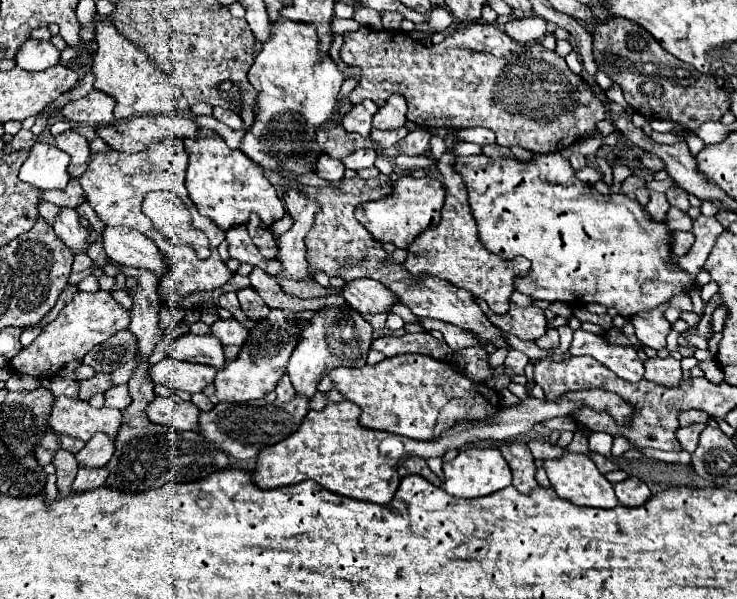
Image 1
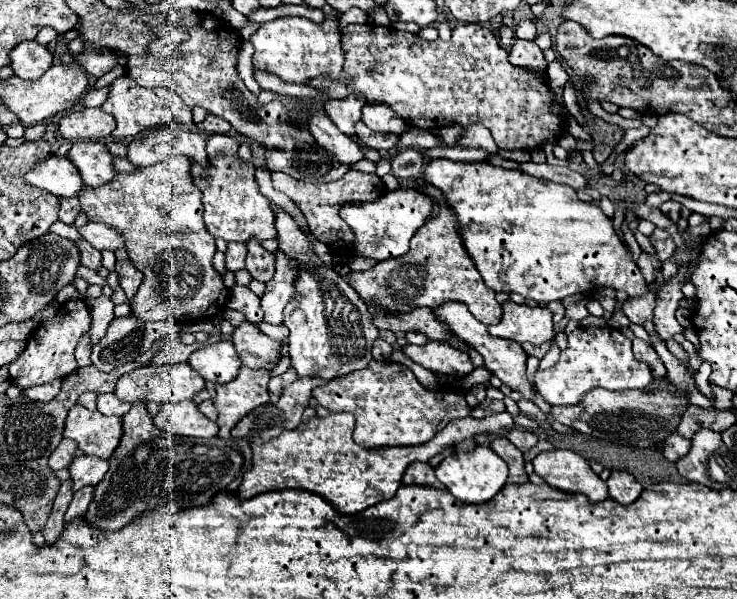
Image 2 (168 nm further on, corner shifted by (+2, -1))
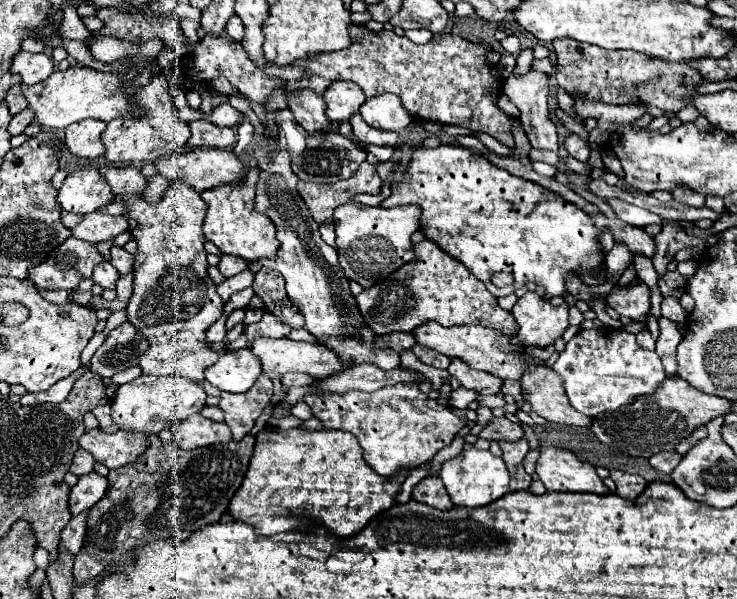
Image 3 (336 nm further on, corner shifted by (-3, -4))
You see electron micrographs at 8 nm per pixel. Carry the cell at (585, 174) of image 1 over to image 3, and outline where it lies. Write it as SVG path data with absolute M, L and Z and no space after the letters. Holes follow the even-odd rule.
M528 70L526 74L510 74L504 80L504 88L502 92L518 106L520 114L520 122L524 124L524 130L528 134L528 140L532 144L532 148L546 148L546 150L554 150L558 152L558 132L554 122L548 116L548 92L550 92L550 82L548 82L548 74L540 72L540 70Z

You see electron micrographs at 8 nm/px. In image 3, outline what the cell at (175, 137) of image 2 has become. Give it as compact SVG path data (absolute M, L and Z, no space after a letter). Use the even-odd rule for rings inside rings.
M196 148L192 152L184 150L182 154L170 154L170 156L156 160L154 166L156 166L158 174L162 174L168 180L184 178L196 192L202 192L202 190L208 190L208 188L214 188L220 184L232 184L244 176L242 162L232 152L220 150L220 148Z

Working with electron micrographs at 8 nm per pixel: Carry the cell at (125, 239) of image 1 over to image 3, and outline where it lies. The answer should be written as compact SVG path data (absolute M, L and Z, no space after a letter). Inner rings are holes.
M92 212L92 214L84 216L84 220L72 230L72 234L90 244L98 244L104 240L114 240L118 236L118 232L126 232L126 230L128 230L128 222L124 216Z

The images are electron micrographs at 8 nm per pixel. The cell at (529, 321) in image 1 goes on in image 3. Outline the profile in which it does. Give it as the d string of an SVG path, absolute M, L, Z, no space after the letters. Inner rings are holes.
M526 292L522 298L518 298L518 302L512 308L512 316L518 324L518 332L516 336L512 336L512 340L524 346L544 348L552 344L556 338L560 338L562 332L568 328L568 304L552 306L548 300L542 300L536 292Z

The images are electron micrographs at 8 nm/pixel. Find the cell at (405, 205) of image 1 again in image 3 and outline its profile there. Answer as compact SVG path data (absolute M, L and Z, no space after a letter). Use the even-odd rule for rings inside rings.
M348 202L334 212L338 260L346 278L356 280L362 288L374 286L378 280L390 276L408 260L414 260L410 236L420 228L420 208L416 206L364 206L360 202Z

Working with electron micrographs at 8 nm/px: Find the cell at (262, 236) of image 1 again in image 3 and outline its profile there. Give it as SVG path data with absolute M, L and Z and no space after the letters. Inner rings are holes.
M260 268L254 276L254 294L260 296L266 304L266 310L280 316L292 328L302 328L304 320L300 318L296 306L288 300L284 290L284 278L272 268Z

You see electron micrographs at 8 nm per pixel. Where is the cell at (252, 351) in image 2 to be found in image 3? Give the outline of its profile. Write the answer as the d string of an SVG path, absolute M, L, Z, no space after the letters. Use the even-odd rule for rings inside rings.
M260 336L260 340L252 342L252 352L260 358L262 372L280 376L286 372L304 372L314 378L326 378L342 370L338 356L320 344Z

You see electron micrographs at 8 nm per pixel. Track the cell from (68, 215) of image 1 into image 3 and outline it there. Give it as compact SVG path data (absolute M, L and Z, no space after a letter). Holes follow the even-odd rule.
M102 262L94 268L94 282L100 284L102 288L114 288L116 280L120 278L120 274L116 272L116 268L110 262Z

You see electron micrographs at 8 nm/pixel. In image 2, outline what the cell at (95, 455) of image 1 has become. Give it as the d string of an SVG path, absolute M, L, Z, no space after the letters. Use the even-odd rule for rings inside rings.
M75 457L75 461L71 463L69 471L71 471L71 481L73 481L73 491L79 491L87 485L97 485L105 473L109 469L109 463L97 457Z

